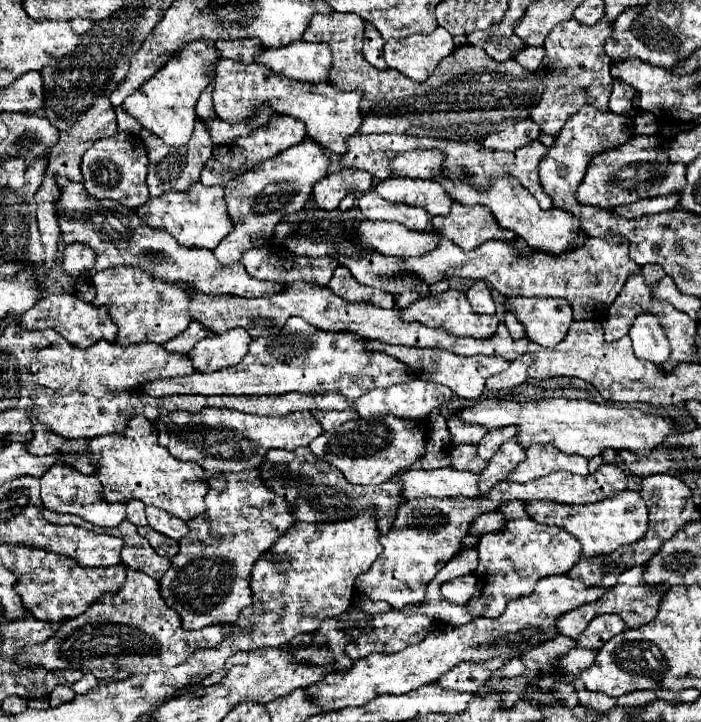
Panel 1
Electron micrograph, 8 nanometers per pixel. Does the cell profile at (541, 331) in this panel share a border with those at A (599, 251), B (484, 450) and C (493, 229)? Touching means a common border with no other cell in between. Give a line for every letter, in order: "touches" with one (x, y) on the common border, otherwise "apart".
A: touches (547, 296)
B: apart
C: apart

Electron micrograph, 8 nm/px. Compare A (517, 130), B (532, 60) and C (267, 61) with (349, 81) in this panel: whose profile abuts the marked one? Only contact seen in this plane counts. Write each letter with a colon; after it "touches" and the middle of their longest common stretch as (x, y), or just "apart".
A: touches (505, 128)
B: touches (522, 66)
C: touches (330, 50)

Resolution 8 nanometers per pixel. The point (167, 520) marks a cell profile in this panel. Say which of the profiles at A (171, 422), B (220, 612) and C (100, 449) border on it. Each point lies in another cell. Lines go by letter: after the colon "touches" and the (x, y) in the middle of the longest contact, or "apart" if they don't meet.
A: apart
B: touches (185, 534)
C: touches (167, 512)

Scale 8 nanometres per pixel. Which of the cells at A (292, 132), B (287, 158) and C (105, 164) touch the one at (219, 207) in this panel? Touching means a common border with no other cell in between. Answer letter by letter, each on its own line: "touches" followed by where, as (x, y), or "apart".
A: touches (210, 185)
B: touches (228, 216)
C: touches (142, 203)

